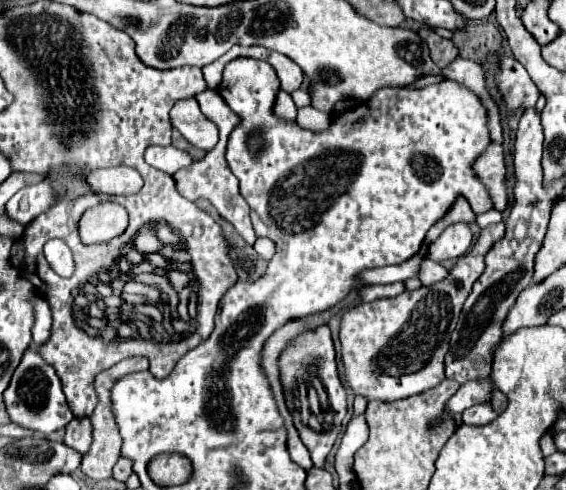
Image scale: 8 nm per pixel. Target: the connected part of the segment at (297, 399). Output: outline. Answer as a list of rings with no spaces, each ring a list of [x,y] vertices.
[[[318,327],[302,335],[294,347],[286,349],[280,359],[282,387],[286,393],[286,405],[294,417],[294,425],[300,439],[308,447],[314,467],[322,467],[338,433],[342,431],[342,421],[346,417],[346,387],[338,377],[336,351],[330,337],[330,329]]]

